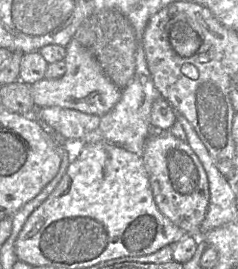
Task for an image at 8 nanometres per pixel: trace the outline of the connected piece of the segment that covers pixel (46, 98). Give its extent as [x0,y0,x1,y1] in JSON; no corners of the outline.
[30,39,121,116]

